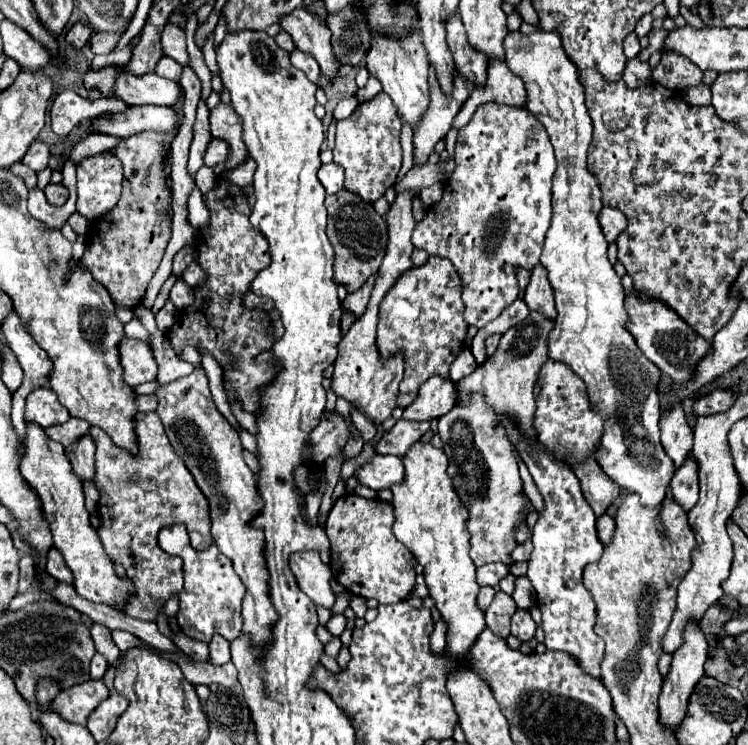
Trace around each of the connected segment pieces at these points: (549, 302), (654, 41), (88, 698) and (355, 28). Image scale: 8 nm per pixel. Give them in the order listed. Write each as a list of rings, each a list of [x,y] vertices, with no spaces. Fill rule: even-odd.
[[[538,264],[532,270],[532,280],[526,288],[524,294],[524,302],[528,304],[530,310],[544,314],[544,318],[548,320],[556,320],[556,308],[554,308],[554,292],[552,286],[546,278],[546,270],[542,264]]]
[[[664,28],[652,29],[648,34],[649,45],[647,48],[641,50],[637,57],[641,61],[648,61],[651,55],[657,51],[662,49],[664,40],[666,36],[669,34],[668,31],[664,30]]]
[[[102,678],[98,680],[88,680],[88,682],[82,682],[78,686],[72,686],[68,690],[62,690],[52,708],[68,722],[74,722],[74,724],[82,724],[86,726],[86,718],[88,714],[108,698],[110,690],[108,686],[104,684]]]
[[[348,8],[338,14],[328,14],[326,24],[332,30],[332,48],[336,58],[342,64],[362,64],[372,42],[364,14],[356,8]]]

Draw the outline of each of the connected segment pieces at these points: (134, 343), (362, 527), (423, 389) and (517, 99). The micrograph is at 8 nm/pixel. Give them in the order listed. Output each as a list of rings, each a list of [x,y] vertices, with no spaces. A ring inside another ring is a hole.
[[[122,338],[120,366],[124,370],[124,382],[132,388],[142,382],[152,382],[156,378],[156,360],[148,342]]]
[[[344,494],[328,514],[326,534],[330,538],[330,568],[334,578],[352,594],[376,598],[380,604],[406,600],[414,588],[414,556],[392,534],[394,510],[388,502]]]
[[[440,376],[428,378],[424,386],[420,386],[420,394],[412,406],[404,408],[404,420],[422,422],[422,420],[434,420],[444,416],[452,410],[456,402],[456,388],[454,382],[444,380]]]
[[[494,60],[488,64],[486,86],[484,88],[476,86],[472,90],[472,94],[468,96],[468,100],[456,114],[452,128],[460,130],[470,120],[474,110],[484,102],[496,102],[496,104],[508,104],[508,106],[524,106],[526,104],[524,82],[516,74],[512,74],[508,70],[508,66],[500,60]]]

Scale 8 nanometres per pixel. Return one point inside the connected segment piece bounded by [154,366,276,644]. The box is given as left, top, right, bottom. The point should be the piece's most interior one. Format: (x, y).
(203, 438)

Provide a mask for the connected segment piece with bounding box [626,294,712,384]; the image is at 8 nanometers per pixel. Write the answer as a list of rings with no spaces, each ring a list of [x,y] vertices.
[[[630,294],[628,298],[628,324],[626,328],[636,338],[640,350],[646,354],[650,362],[660,366],[662,374],[666,374],[676,384],[686,384],[694,378],[694,370],[700,364],[700,360],[712,350],[712,346],[700,338],[680,316],[676,316],[674,310],[670,310],[660,300],[648,300],[640,302],[636,294]]]

